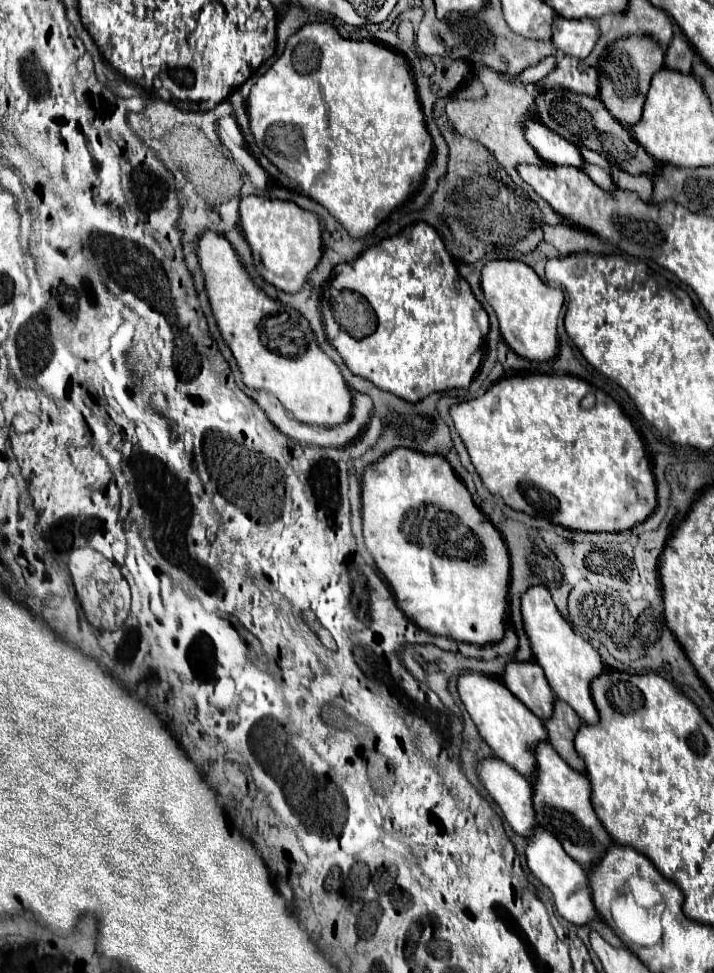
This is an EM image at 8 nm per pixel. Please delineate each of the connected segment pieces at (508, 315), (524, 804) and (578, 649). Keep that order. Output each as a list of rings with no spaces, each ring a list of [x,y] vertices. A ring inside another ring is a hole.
[[[492,260],[482,270],[482,290],[494,308],[504,342],[522,358],[546,362],[558,352],[558,314],[564,304],[564,292],[544,284],[536,272],[520,260]]]
[[[498,758],[480,760],[478,776],[480,776],[482,786],[488,790],[492,800],[498,804],[502,816],[506,816],[510,826],[516,830],[516,834],[528,838],[528,830],[532,830],[532,826],[536,826],[536,814],[534,814],[534,806],[532,806],[532,794],[534,794],[532,782],[528,778],[520,776],[512,766],[508,766],[506,762],[502,762]]]
[[[532,586],[522,596],[522,616],[524,616],[526,632],[532,642],[534,658],[542,666],[556,698],[570,704],[586,724],[596,724],[600,716],[596,706],[592,706],[594,700],[590,694],[590,684],[606,670],[606,664],[602,662],[600,654],[592,648],[592,644],[586,638],[574,632],[568,620],[558,612],[548,588],[544,586]]]

